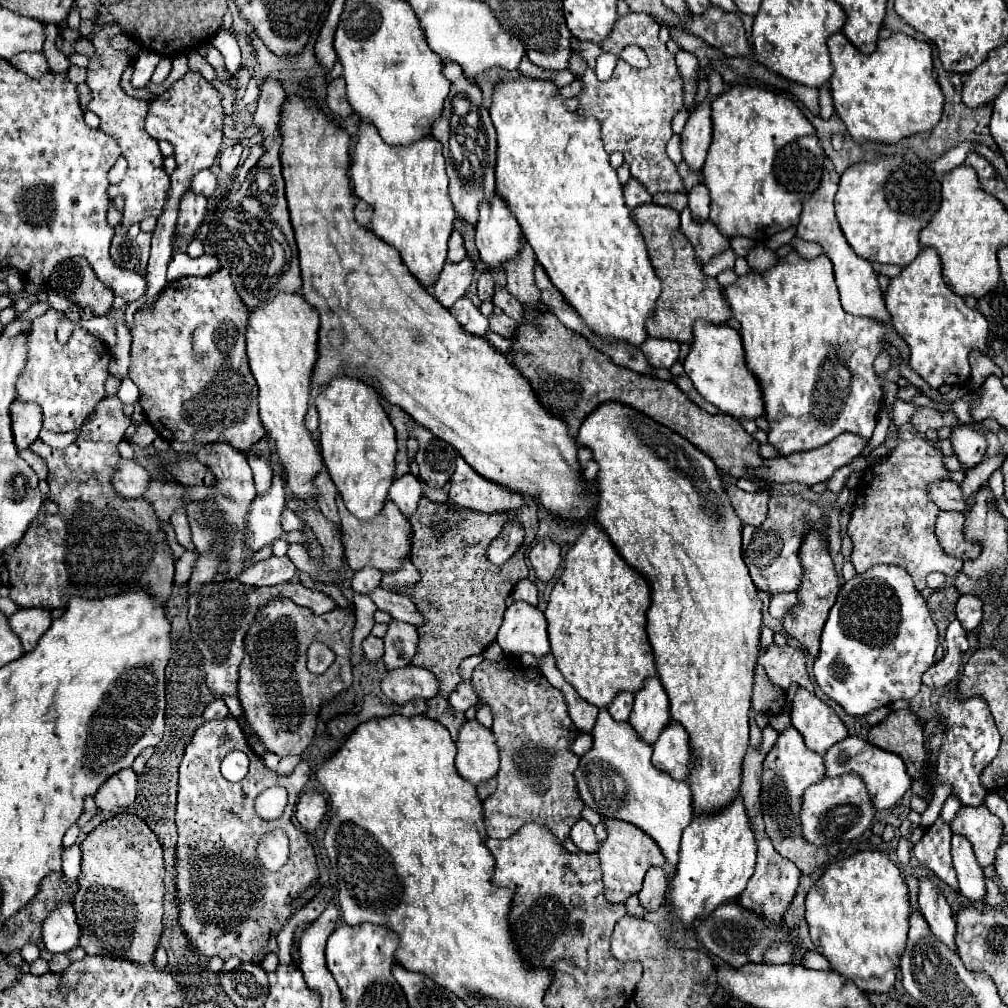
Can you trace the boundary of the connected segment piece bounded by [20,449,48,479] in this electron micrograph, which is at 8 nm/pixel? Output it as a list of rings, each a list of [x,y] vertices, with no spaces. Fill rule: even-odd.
[[[26,449],[26,451],[22,451],[20,453],[20,457],[38,473],[38,477],[40,479],[44,479],[46,477],[46,473],[48,473],[48,469],[46,469],[46,465],[44,465],[44,461],[38,457],[38,455],[34,455],[30,449]]]

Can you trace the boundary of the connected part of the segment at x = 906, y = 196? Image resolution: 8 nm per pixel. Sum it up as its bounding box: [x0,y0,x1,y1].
[834,153,940,267]

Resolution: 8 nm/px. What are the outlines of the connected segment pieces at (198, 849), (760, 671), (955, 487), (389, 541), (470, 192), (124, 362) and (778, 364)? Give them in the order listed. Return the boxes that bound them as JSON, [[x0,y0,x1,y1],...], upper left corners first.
[[174,717,318,963],[752,665,786,715],[930,481,966,511],[336,495,410,573],[432,63,496,223],[110,323,132,379],[726,251,902,455]]

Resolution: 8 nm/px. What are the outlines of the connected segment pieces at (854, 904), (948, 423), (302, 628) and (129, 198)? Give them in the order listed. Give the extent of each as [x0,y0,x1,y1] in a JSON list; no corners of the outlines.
[[806,851,908,993],[910,407,958,433],[238,597,352,757],[86,23,170,227]]

